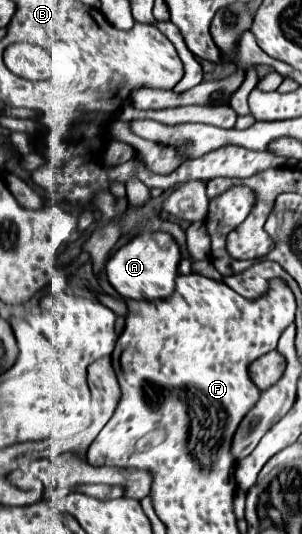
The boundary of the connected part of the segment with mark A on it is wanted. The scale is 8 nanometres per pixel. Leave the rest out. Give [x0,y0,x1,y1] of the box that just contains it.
[106,231,180,301]

